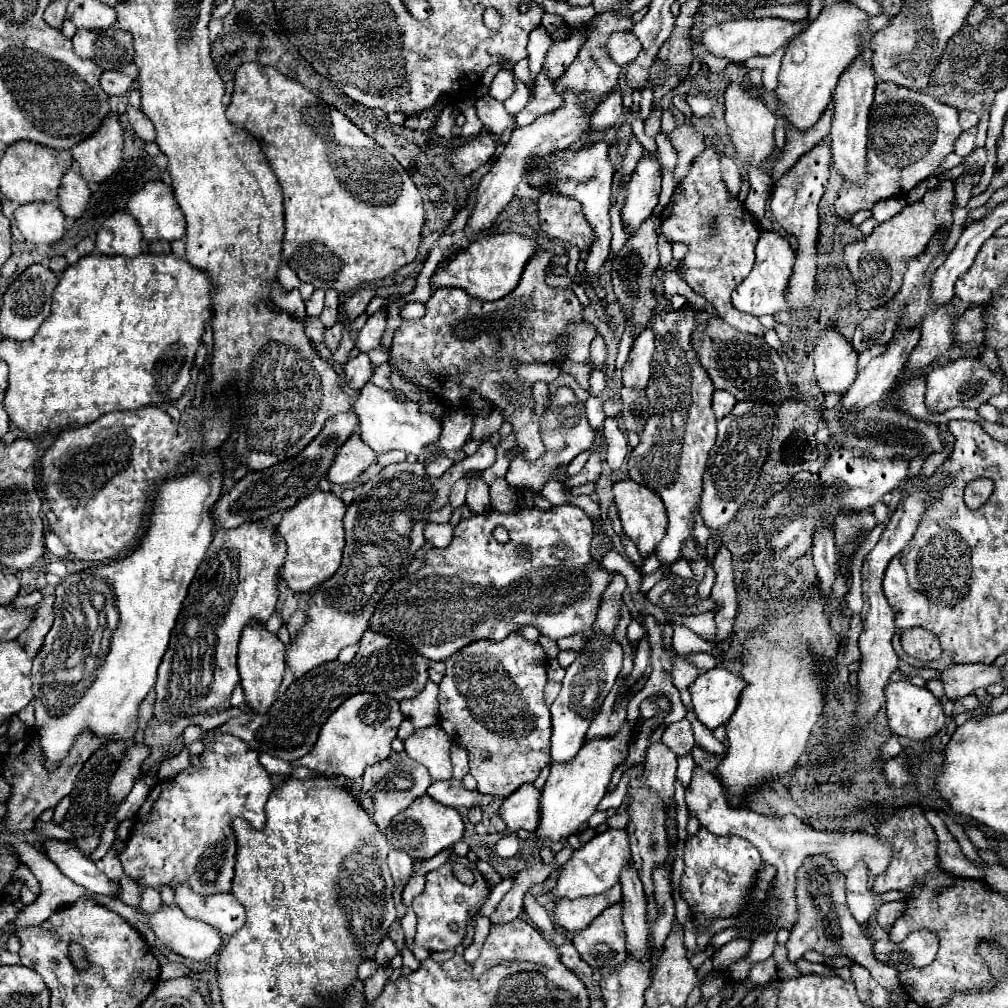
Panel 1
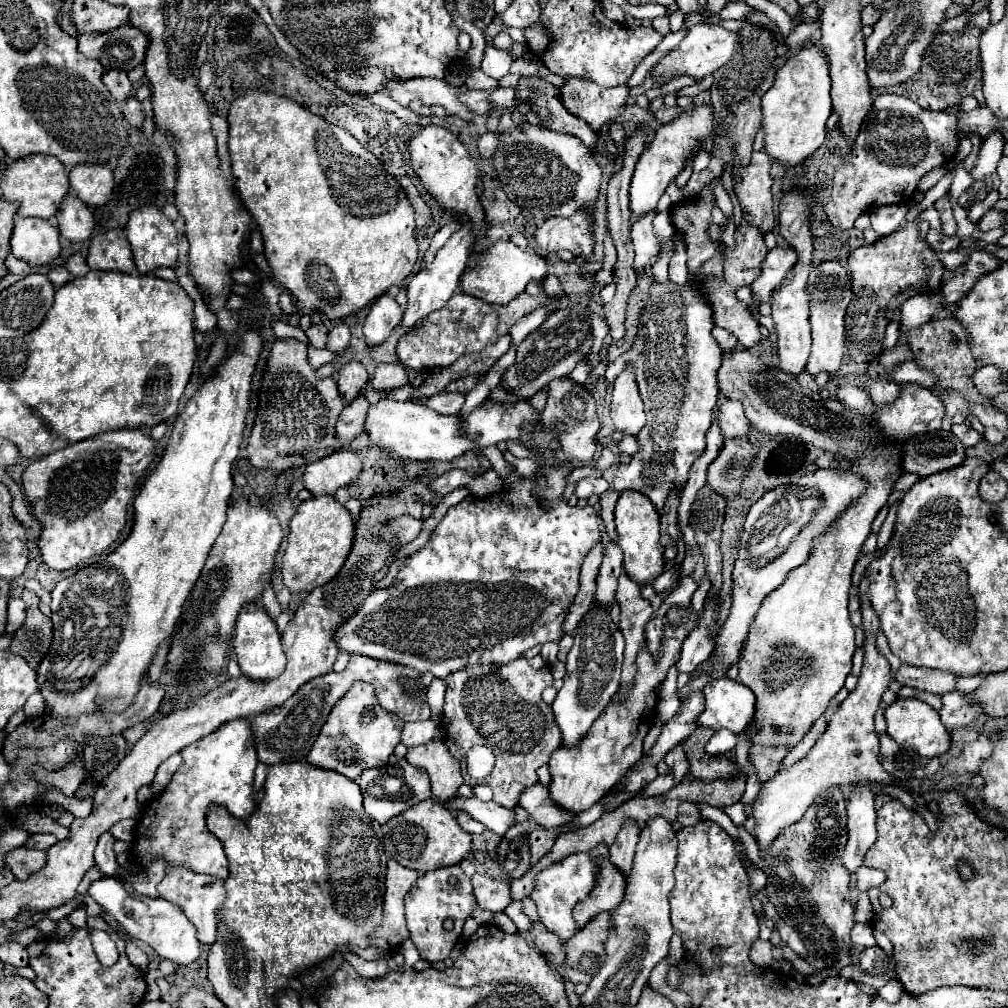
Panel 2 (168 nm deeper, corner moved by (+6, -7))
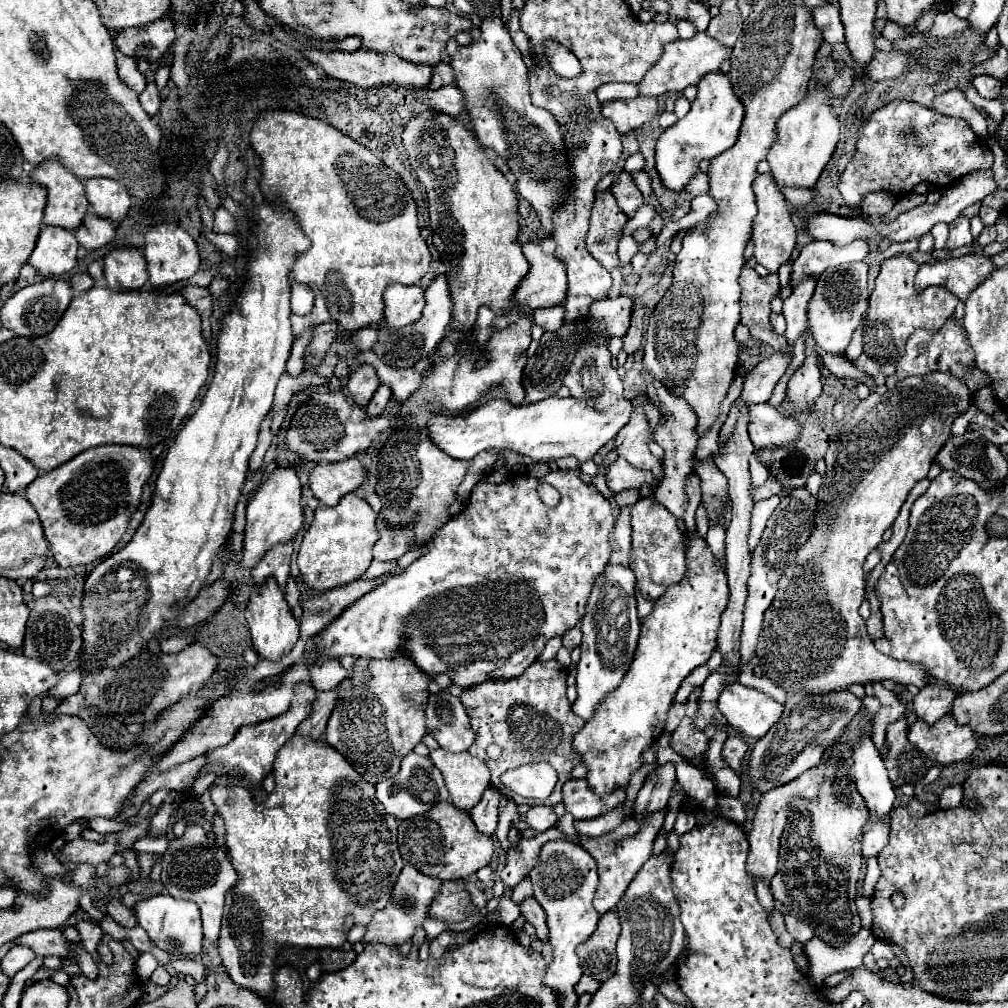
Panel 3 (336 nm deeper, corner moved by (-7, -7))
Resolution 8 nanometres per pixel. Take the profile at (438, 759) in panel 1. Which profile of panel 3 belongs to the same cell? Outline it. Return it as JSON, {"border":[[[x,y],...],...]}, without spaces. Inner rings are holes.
{"border":[[[445,749],[431,751],[429,757],[443,773],[451,803],[465,811],[473,809],[481,801],[483,791],[489,787],[491,773],[487,765],[469,753],[449,753]]]}

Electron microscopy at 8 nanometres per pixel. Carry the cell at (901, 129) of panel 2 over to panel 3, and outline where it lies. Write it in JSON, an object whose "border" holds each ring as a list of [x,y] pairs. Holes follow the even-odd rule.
{"border":[[[891,101],[889,105],[877,109],[871,113],[871,117],[865,121],[863,129],[859,131],[859,139],[855,145],[855,155],[847,163],[841,181],[839,181],[839,191],[845,199],[847,205],[853,209],[859,207],[861,197],[869,191],[889,191],[891,195],[899,197],[909,193],[915,185],[919,183],[931,183],[937,187],[947,187],[955,179],[963,177],[965,173],[979,171],[979,169],[989,169],[993,165],[993,153],[991,149],[985,149],[985,145],[971,133],[971,125],[963,119],[939,115],[933,109],[927,109],[919,103],[911,101]]]}

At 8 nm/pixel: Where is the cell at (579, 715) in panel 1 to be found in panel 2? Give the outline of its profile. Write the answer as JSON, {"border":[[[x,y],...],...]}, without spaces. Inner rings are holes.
{"border":[[[592,603],[592,609],[584,615],[584,619],[578,623],[578,627],[572,633],[574,645],[568,653],[564,685],[552,703],[552,713],[562,733],[564,747],[574,747],[578,745],[578,741],[584,739],[594,719],[600,717],[600,713],[606,709],[606,705],[612,701],[614,693],[618,691],[624,637],[620,629],[612,623],[608,613],[610,609]]]}

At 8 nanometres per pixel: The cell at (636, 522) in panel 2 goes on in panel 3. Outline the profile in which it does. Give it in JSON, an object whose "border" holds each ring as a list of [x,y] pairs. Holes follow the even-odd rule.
{"border":[[[641,497],[631,507],[631,525],[633,525],[633,549],[631,549],[631,569],[637,577],[637,589],[641,595],[649,601],[659,599],[667,585],[673,585],[681,581],[685,573],[685,541],[681,535],[681,529],[677,525],[677,519],[663,509],[653,497]]]}

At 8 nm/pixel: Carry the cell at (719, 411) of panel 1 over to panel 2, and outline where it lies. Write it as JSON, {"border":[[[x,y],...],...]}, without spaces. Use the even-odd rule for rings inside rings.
{"border":[[[720,401],[716,409],[718,409],[718,425],[724,437],[744,437],[750,431],[740,401]]]}

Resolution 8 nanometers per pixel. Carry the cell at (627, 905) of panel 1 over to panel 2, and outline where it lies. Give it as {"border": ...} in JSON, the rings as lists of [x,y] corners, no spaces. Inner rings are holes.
{"border":[[[626,821],[614,841],[614,845],[610,847],[610,861],[614,863],[614,867],[624,873],[626,879],[630,879],[632,867],[634,867],[634,853],[636,853],[636,845],[638,845],[638,835],[640,829],[636,827],[636,821]]]}

